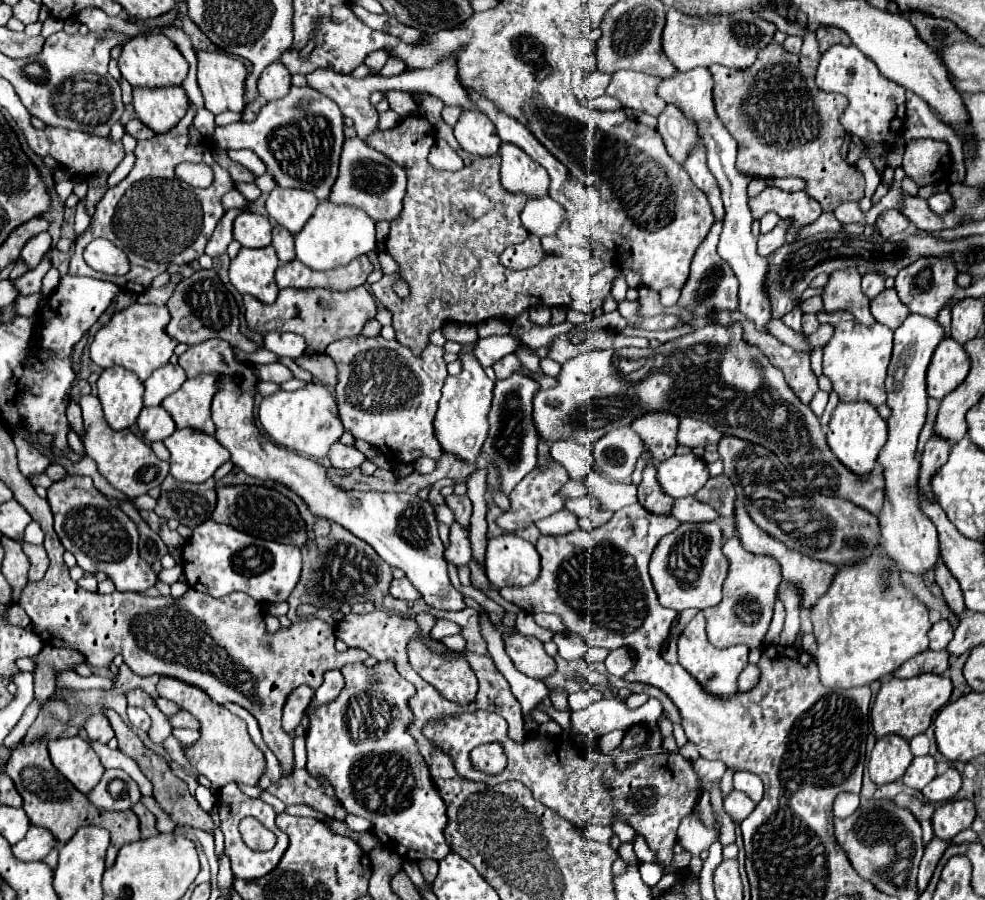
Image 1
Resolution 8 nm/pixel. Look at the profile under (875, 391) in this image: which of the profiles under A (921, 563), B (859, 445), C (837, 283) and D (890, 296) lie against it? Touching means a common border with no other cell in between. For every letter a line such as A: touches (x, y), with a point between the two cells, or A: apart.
A: touches (887, 368)
B: touches (860, 400)
C: touches (851, 316)
D: touches (885, 325)

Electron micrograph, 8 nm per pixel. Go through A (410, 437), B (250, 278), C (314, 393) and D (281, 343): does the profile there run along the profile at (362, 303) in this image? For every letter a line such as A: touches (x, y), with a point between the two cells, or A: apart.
A: touches (341, 339)
B: touches (261, 301)
C: apart
D: touches (289, 332)

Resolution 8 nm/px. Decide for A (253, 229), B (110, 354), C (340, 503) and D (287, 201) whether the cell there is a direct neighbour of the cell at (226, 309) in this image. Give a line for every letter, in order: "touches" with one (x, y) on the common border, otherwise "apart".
A: apart
B: touches (167, 324)
C: touches (213, 337)
D: apart

